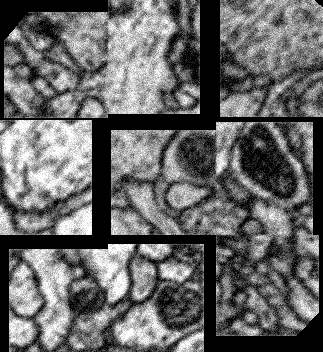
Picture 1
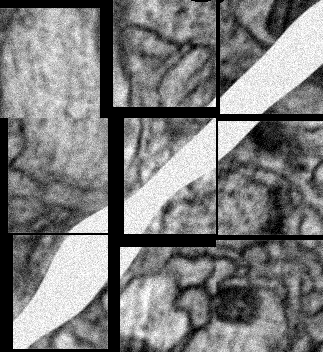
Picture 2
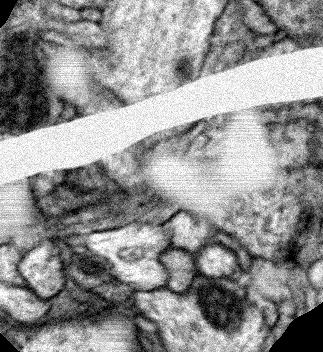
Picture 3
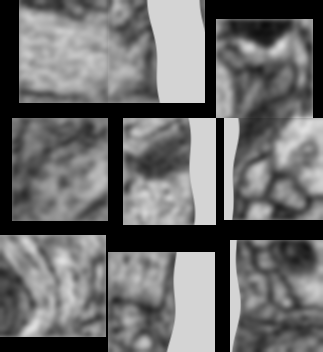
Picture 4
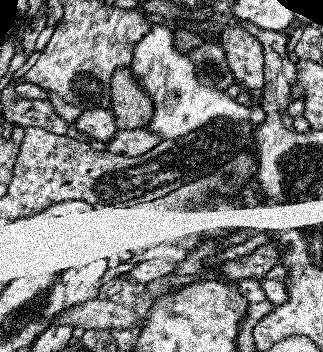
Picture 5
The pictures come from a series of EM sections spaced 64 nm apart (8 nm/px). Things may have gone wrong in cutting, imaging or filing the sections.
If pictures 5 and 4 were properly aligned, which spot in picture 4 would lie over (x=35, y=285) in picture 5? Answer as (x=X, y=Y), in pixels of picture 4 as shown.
(x=56, y=211)

